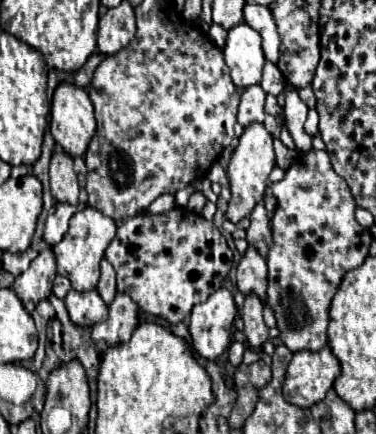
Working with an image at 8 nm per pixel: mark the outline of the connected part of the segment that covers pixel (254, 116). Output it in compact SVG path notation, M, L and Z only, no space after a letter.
M259 85L247 87L241 95L239 103L239 115L237 121L247 127L251 123L263 123L265 121L265 91Z

